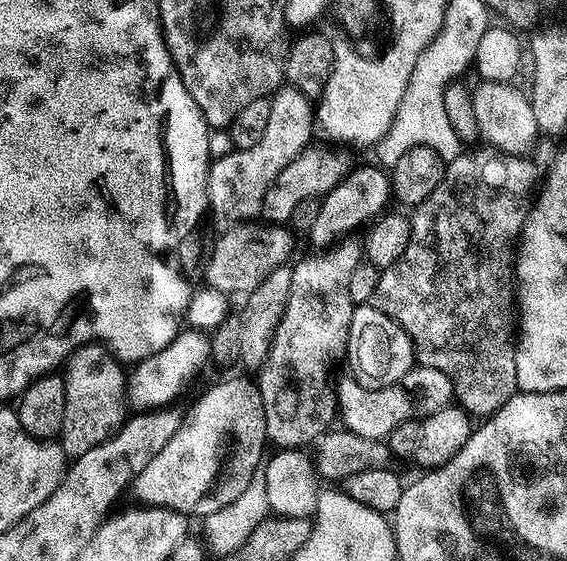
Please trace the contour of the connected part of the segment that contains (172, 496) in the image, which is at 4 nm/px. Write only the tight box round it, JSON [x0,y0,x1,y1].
[132,378,267,516]

